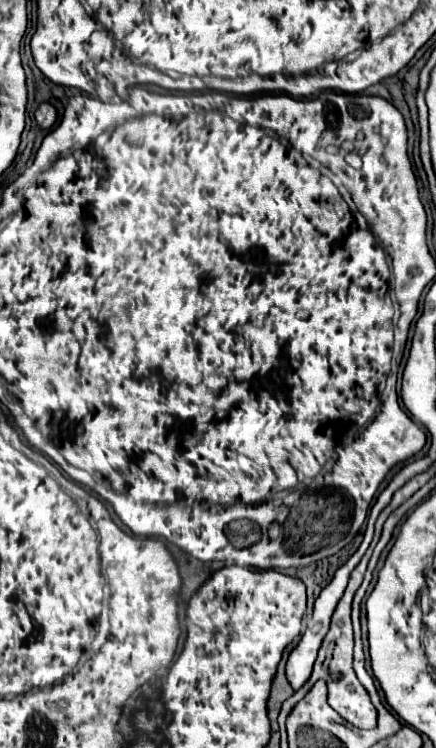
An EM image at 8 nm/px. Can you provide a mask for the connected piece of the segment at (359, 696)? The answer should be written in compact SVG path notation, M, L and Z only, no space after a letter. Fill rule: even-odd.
M362 560L352 576L350 576L350 582L348 582L348 588L340 600L340 604L336 606L334 610L334 616L332 616L332 626L330 626L330 632L328 632L328 638L324 640L324 646L326 648L320 648L320 656L318 656L318 662L314 666L314 672L312 672L312 680L318 680L318 678L324 678L328 682L328 702L332 708L338 710L338 714L348 720L350 724L354 724L356 728L374 728L376 726L376 718L378 718L378 712L374 708L374 704L370 702L370 696L366 692L366 688L358 682L356 674L354 674L354 668L352 668L352 652L354 652L354 636L352 636L352 622L350 622L350 604L352 604L352 598L358 590L358 586L362 584L362 578L364 578L364 572L366 572L366 564L368 560Z

